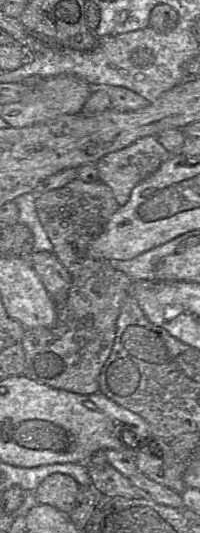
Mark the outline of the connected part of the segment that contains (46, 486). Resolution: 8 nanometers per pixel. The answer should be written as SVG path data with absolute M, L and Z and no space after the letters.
M53 473L47 476L33 494L39 504L45 504L70 513L78 498L80 485L70 475Z

